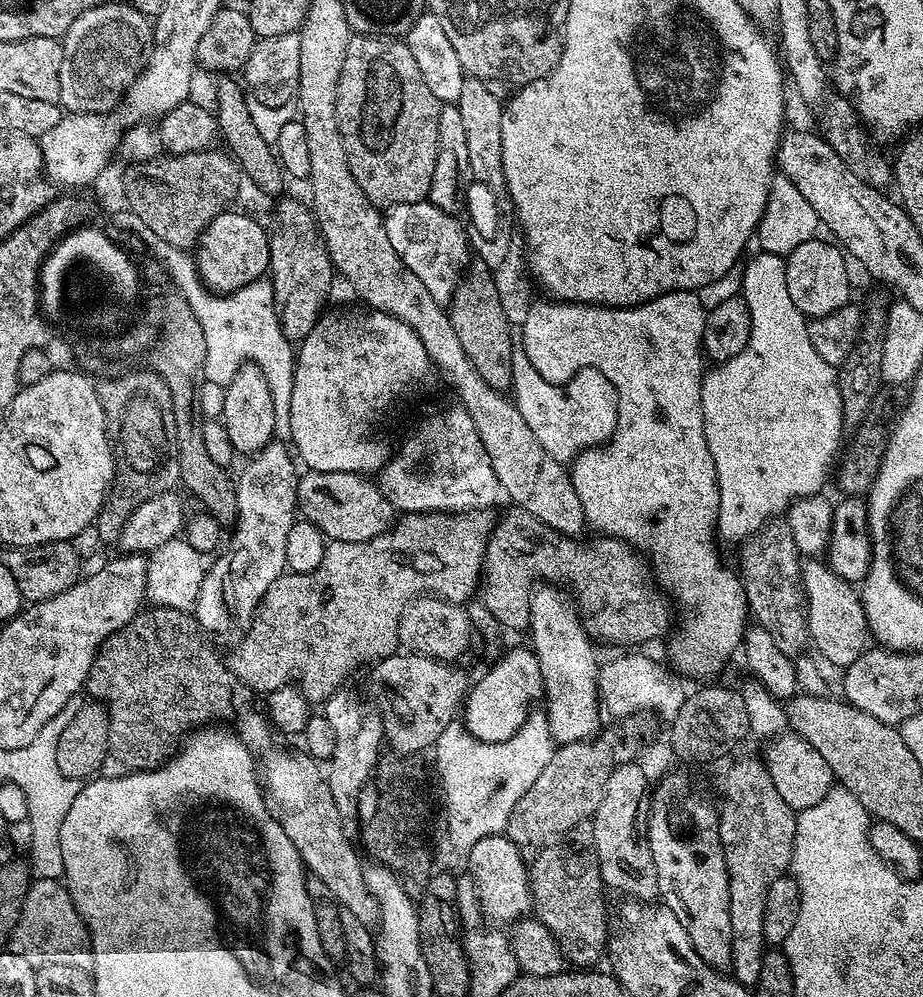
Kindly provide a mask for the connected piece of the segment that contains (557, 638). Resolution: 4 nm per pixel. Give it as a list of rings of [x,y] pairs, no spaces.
[[[540,586],[529,602],[528,628],[532,632],[530,648],[536,655],[543,691],[548,691],[547,726],[557,745],[577,744],[597,735],[602,717],[598,695],[598,663],[593,641],[586,633],[581,617],[568,596],[556,586]]]

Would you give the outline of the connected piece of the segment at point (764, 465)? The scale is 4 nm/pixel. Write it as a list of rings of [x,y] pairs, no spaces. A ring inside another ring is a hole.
[[[759,251],[756,254],[748,262],[747,260],[745,261],[743,265],[743,268],[745,267],[744,274],[742,276],[742,288],[744,290],[744,292],[742,291],[742,298],[747,302],[747,308],[750,310],[751,316],[751,342],[747,344],[746,350],[740,351],[734,358],[711,367],[705,373],[700,384],[704,433],[706,434],[707,448],[710,450],[711,457],[714,460],[716,477],[719,482],[719,512],[716,519],[716,532],[723,541],[724,539],[736,540],[735,542],[744,540],[761,530],[773,518],[785,513],[795,500],[819,493],[824,488],[822,486],[827,476],[829,479],[832,465],[839,455],[844,440],[842,435],[843,408],[836,378],[837,369],[818,354],[815,344],[811,340],[810,334],[808,334],[809,321],[798,310],[794,300],[790,297],[790,290],[788,285],[786,285],[785,266],[787,261],[785,257],[775,253]]]

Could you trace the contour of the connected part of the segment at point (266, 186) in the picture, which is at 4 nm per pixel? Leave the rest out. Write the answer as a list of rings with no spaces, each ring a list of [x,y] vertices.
[[[224,76],[217,81],[217,102],[214,114],[219,122],[221,139],[223,143],[228,144],[226,145],[227,149],[240,165],[241,173],[247,179],[249,177],[253,184],[264,193],[279,197],[284,188],[284,180],[286,181],[283,165],[280,163],[273,145],[260,136],[248,111],[247,93],[245,89],[240,88],[235,80],[235,77]]]

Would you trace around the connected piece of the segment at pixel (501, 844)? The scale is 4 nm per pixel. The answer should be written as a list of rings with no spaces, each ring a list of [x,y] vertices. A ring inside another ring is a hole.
[[[506,834],[482,838],[466,854],[480,908],[493,925],[512,926],[533,911],[530,868],[526,860],[524,864],[524,856],[525,853]]]

